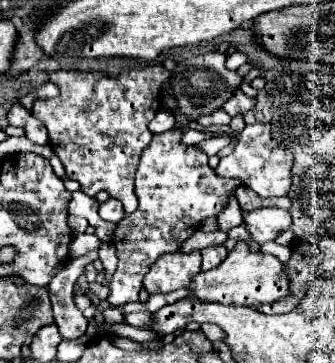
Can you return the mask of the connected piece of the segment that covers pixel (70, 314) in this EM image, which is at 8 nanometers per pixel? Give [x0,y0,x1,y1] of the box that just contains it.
[50,252,98,340]

